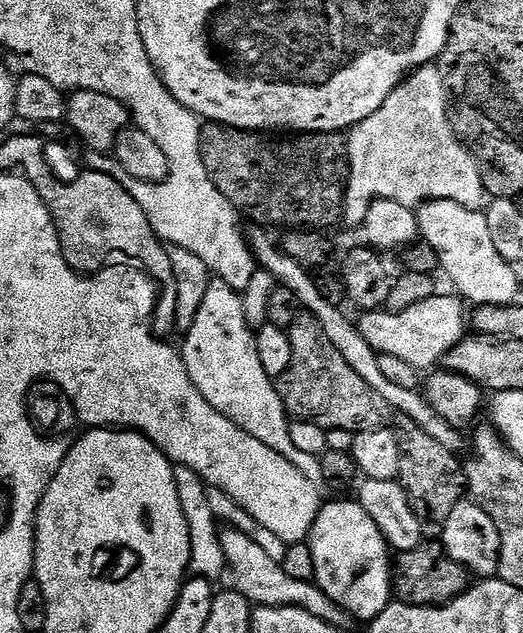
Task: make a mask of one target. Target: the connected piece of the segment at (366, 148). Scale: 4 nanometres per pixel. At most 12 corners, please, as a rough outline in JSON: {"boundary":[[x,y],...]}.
{"boundary":[[439,64],[348,139],[343,224],[375,201],[486,205]]}

